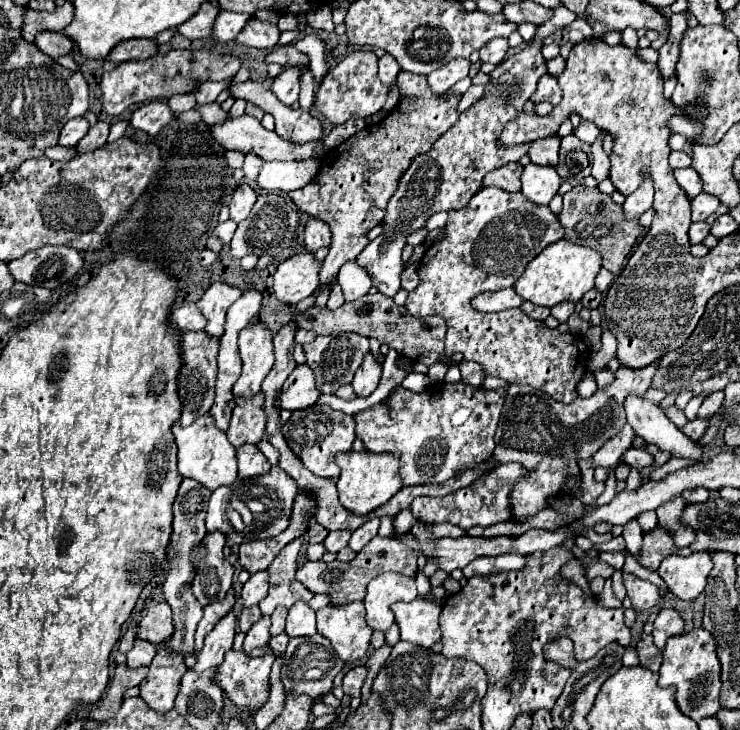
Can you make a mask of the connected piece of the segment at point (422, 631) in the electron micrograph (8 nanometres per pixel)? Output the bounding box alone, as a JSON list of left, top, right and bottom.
[390,598,442,648]

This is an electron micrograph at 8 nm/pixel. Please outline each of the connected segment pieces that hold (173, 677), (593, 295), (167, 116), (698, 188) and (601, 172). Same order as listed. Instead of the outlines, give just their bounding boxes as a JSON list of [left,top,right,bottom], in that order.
[[140,646,188,712],[580,288,602,310],[130,102,172,136],[674,168,702,200],[590,138,610,184]]

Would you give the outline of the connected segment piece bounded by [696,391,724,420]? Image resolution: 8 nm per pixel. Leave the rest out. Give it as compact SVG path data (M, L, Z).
M716 391L711 393L706 400L702 402L702 406L700 406L700 410L698 410L698 414L696 414L696 418L700 418L700 420L708 420L714 412L717 412L722 402L724 400L724 392Z

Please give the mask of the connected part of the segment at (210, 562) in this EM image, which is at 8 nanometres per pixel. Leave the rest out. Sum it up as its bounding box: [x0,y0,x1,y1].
[192,532,234,606]

